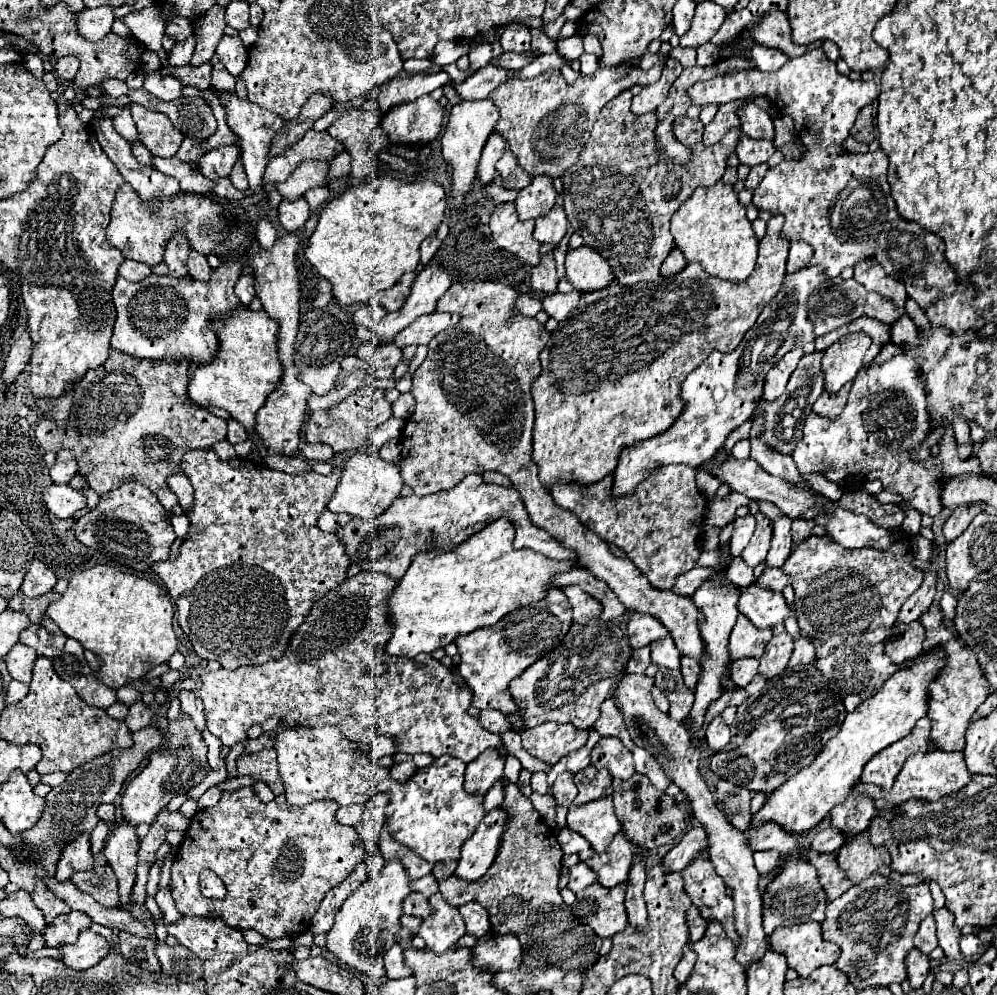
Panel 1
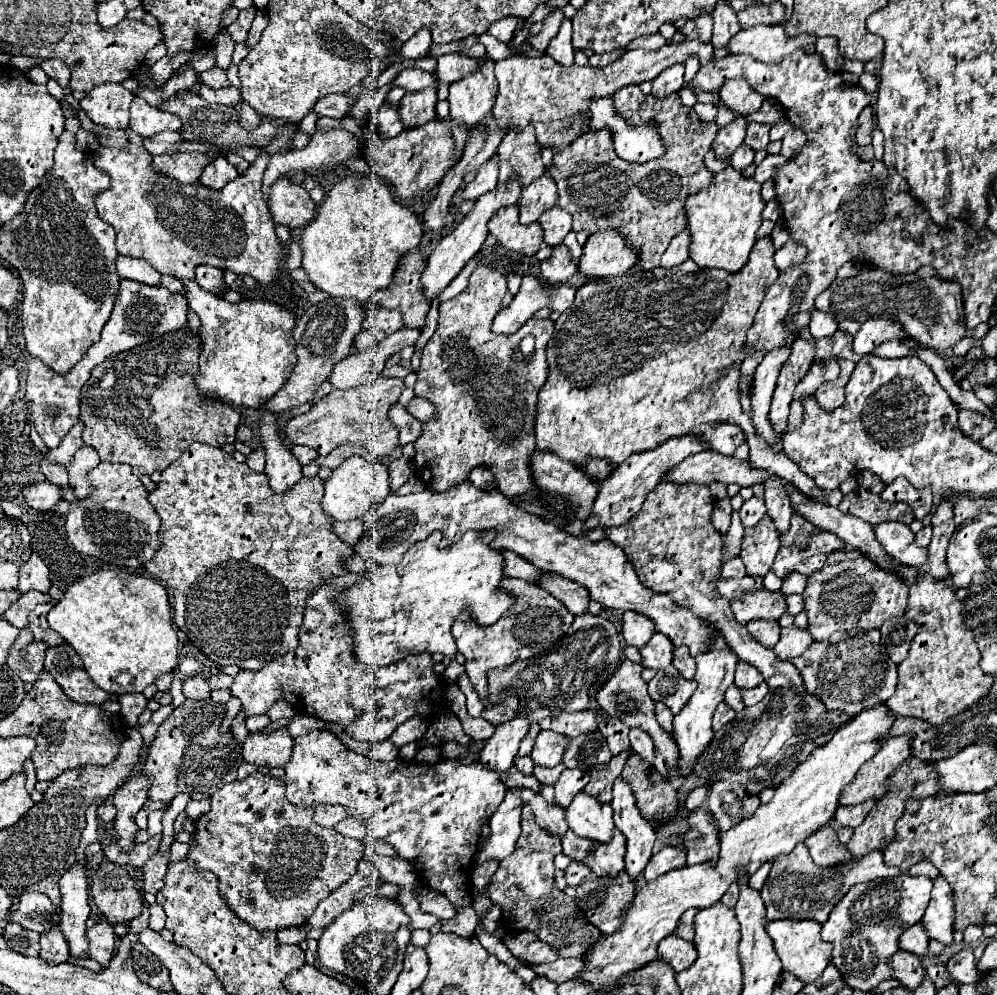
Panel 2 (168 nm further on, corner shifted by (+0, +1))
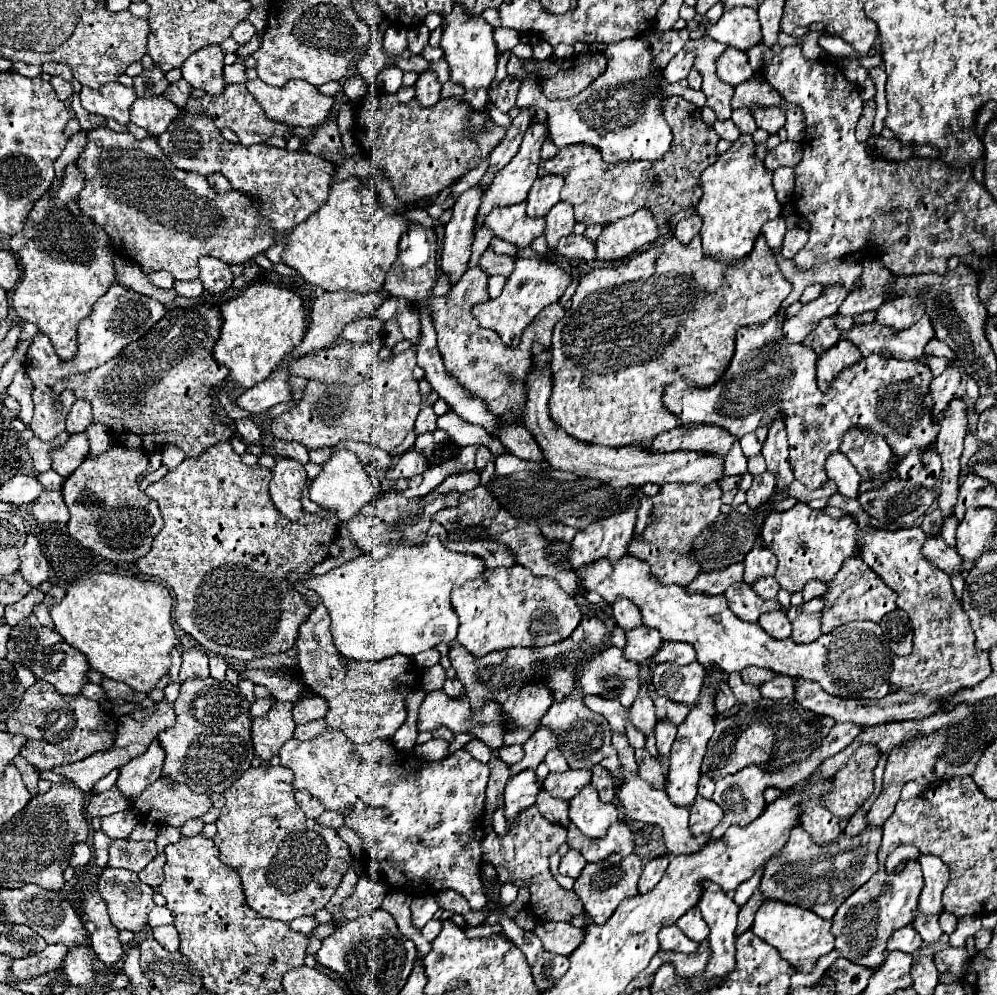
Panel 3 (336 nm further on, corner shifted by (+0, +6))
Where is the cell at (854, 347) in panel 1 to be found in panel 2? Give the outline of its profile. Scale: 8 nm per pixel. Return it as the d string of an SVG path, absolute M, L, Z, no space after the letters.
M870 318L862 324L862 328L854 336L854 352L870 354L882 342L904 340L904 338L910 338L910 334L906 334L902 324L898 324L894 320Z

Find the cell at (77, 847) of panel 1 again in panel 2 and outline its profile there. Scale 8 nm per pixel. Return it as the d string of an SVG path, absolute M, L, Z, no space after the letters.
M72 866L70 872L66 872L60 878L60 890L62 890L62 922L60 930L68 942L70 956L88 960L88 936L86 936L86 920L90 914L88 906L88 876L84 866Z

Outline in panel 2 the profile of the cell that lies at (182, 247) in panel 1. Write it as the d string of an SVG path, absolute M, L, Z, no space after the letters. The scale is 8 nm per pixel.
M186 280L188 306L200 316L200 336L204 350L196 372L196 386L218 400L232 406L260 408L264 400L274 396L290 378L296 364L292 328L296 318L290 310L268 300L242 300L230 304L206 290L196 280Z

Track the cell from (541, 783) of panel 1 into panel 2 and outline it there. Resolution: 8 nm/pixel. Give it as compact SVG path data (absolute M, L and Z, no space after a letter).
M558 764L558 766L554 766L554 768L536 766L536 768L534 768L534 776L540 780L540 784L550 784L550 786L552 786L564 770L566 770L564 764Z

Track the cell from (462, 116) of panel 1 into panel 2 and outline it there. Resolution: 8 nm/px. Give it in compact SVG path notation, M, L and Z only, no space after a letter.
M482 58L478 64L480 70L452 82L448 94L450 118L468 124L470 130L482 120L484 114L492 110L496 96L494 60Z

